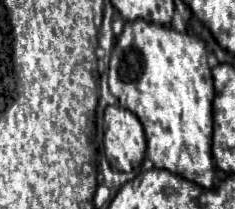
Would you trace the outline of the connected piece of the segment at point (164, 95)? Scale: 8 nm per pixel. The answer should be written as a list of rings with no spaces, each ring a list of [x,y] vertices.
[[[142,18],[126,22],[122,36],[114,38],[114,48],[110,56],[110,92],[118,94],[122,108],[132,110],[146,132],[148,150],[146,156],[156,168],[166,168],[186,180],[200,184],[202,188],[214,186],[214,164],[212,164],[212,96],[214,80],[208,66],[208,52],[202,38],[178,32],[172,26],[150,24]]]

